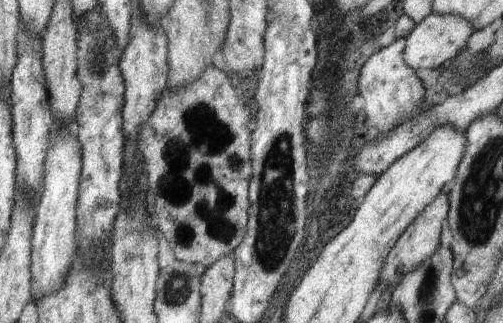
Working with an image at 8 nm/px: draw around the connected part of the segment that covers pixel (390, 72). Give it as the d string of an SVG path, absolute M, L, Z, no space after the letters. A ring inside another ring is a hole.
M396 39L385 48L375 53L366 54L367 60L363 63L357 78L358 95L363 98L365 125L373 129L373 139L384 136L389 130L401 125L415 113L419 113L417 105L423 99L423 85L403 61L404 39Z

